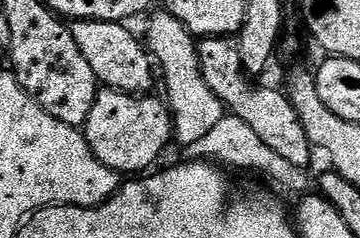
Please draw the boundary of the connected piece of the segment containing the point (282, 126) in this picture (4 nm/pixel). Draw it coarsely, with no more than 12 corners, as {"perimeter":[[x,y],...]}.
{"perimeter":[[230,36],[199,41],[217,98],[291,164],[312,147],[289,95],[260,86]]}

